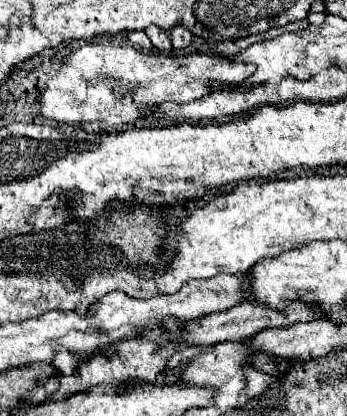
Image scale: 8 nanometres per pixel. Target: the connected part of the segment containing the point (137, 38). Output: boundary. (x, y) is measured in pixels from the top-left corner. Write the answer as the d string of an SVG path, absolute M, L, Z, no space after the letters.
M130 31L130 33L128 33L128 39L130 39L130 43L132 43L136 49L152 51L152 43L150 43L150 39L146 37L144 31Z

